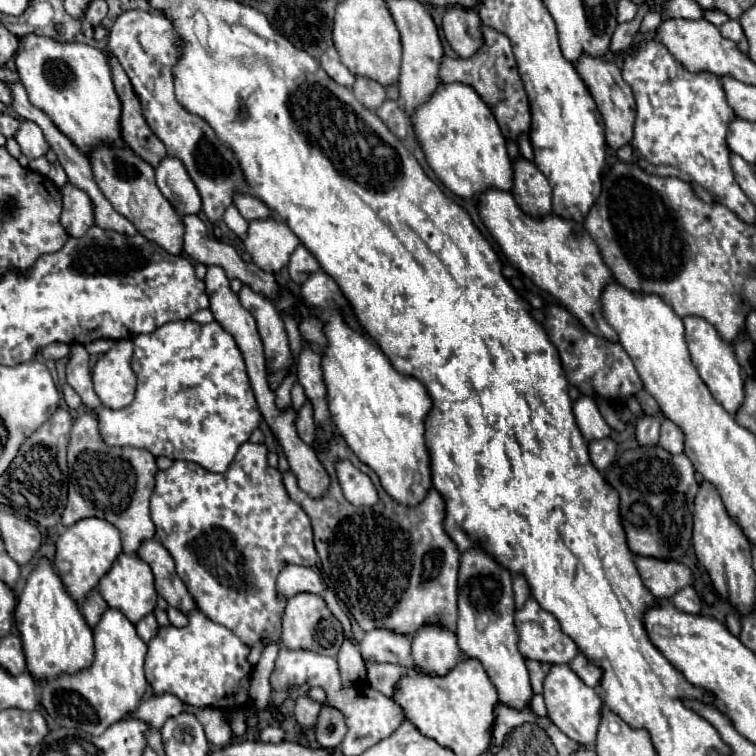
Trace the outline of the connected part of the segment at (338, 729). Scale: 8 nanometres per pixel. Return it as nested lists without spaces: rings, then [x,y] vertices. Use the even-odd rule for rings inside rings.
[[[322,706],[320,714],[318,714],[318,722],[314,726],[314,734],[316,734],[316,742],[320,744],[320,748],[336,748],[342,738],[346,736],[346,718],[340,710],[334,710],[332,706]]]

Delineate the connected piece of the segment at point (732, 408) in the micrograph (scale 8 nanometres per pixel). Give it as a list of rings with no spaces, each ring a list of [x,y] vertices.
[[[686,316],[684,318],[684,328],[686,328],[686,344],[688,352],[692,358],[692,364],[696,366],[700,378],[708,386],[710,394],[718,404],[722,404],[730,414],[738,410],[738,406],[744,400],[744,378],[742,378],[742,368],[736,362],[734,350],[728,342],[724,342],[718,332],[714,330],[712,324],[708,324],[704,318],[698,316]]]

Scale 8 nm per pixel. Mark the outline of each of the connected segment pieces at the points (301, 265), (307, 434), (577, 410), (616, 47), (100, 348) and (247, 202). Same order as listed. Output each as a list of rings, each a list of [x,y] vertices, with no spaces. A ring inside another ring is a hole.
[[[300,244],[294,254],[290,256],[290,262],[288,262],[288,272],[290,272],[290,278],[296,282],[296,284],[302,284],[310,274],[318,272],[320,270],[320,264],[318,260]]]
[[[306,402],[306,404],[300,408],[298,420],[296,420],[296,428],[298,428],[300,438],[302,438],[306,444],[312,444],[312,442],[314,442],[314,418],[312,418],[312,406],[310,406],[310,402]]]
[[[580,396],[574,406],[574,416],[576,416],[576,424],[582,432],[582,436],[590,442],[590,440],[600,440],[610,436],[610,426],[604,422],[604,418],[598,412],[596,402],[590,396]]]
[[[646,2],[638,4],[638,14],[636,14],[636,18],[630,20],[630,22],[620,24],[620,26],[614,30],[612,42],[610,42],[610,50],[612,50],[612,52],[624,52],[624,50],[628,50],[628,48],[632,46],[634,34],[638,32],[640,22],[642,22],[642,18],[644,18],[644,14],[646,14],[648,10],[650,10],[650,6],[648,6]]]
[[[96,340],[96,342],[88,344],[86,350],[88,350],[88,354],[104,354],[104,352],[108,352],[114,344],[116,344],[116,342],[110,342],[110,340]]]
[[[236,192],[232,200],[234,200],[234,206],[238,208],[238,212],[246,220],[262,220],[262,218],[270,218],[272,216],[272,212],[268,210],[268,206],[262,200],[258,200],[256,196]]]

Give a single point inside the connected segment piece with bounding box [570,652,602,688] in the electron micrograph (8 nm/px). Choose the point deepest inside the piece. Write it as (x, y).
(590, 673)

